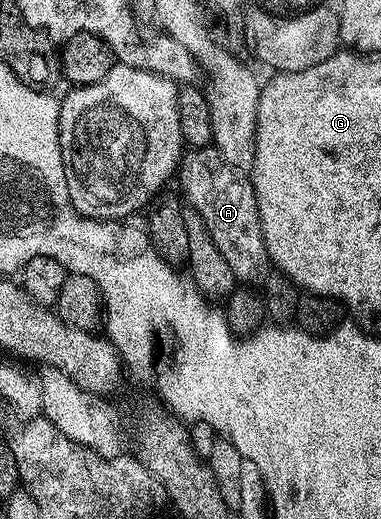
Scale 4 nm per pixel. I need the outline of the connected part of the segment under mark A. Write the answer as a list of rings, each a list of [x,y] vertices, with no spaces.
[[[215,146],[189,151],[181,159],[178,180],[179,176],[179,191],[187,207],[202,214],[202,222],[206,222],[210,238],[214,238],[214,246],[222,250],[222,258],[226,258],[237,281],[248,286],[263,281],[270,271],[270,261],[262,234],[256,191],[251,183],[246,182],[245,177],[230,166],[230,162],[226,162],[226,158],[222,158]]]

